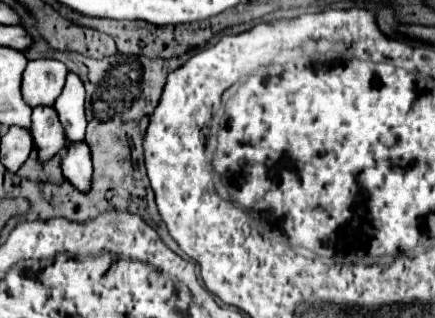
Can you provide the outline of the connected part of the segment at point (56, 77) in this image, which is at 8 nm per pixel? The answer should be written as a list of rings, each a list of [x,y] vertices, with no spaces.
[[[31,60],[23,72],[23,100],[31,106],[53,106],[65,86],[67,68],[59,60]]]

